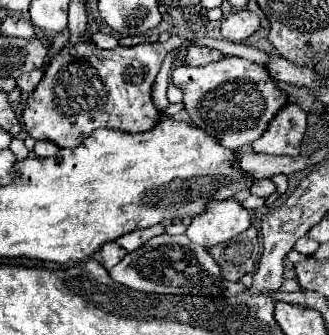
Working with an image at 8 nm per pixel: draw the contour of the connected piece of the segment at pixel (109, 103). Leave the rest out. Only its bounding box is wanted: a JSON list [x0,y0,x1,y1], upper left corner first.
[23,37,225,147]

